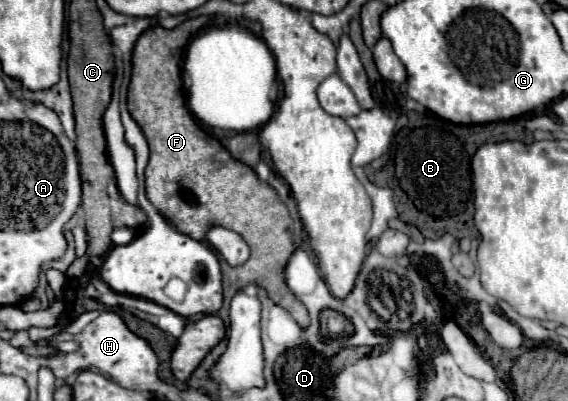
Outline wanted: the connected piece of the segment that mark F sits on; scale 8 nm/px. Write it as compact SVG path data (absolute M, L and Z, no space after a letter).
M191 18L183 24L179 24L173 30L161 28L161 26L151 26L147 28L147 32L143 32L143 36L139 36L137 44L135 44L135 52L133 52L133 76L131 76L131 84L129 84L129 112L133 116L133 120L141 126L149 148L151 148L151 158L149 164L145 168L145 186L147 186L147 198L155 204L155 208L159 208L159 212L163 212L163 216L167 216L167 220L171 220L171 224L175 224L181 230L181 224L187 224L187 232L191 238L195 240L205 240L207 232L213 226L223 226L229 230L235 230L243 236L243 240L249 244L251 248L251 258L241 264L241 266L231 266L231 268L223 268L223 288L225 288L225 300L223 300L223 308L217 312L219 318L225 320L225 324L229 322L229 300L233 298L235 290L247 286L247 284L259 284L267 290L267 294L273 298L275 304L283 306L301 328L309 326L309 314L307 308L297 300L297 296L287 288L285 284L285 266L291 258L291 254L295 252L295 240L293 240L293 218L285 206L285 202L277 196L275 188L271 188L267 182L259 180L259 176L255 174L253 168L249 168L247 164L235 160L231 156L231 152L217 140L213 138L209 132L205 132L193 118L193 114L187 108L185 102L185 94L181 88L181 68L179 68L179 56L181 50L173 40L191 40L191 36L205 24L203 18Z

